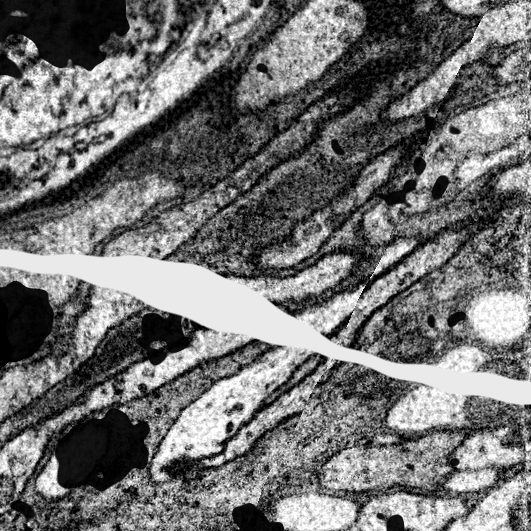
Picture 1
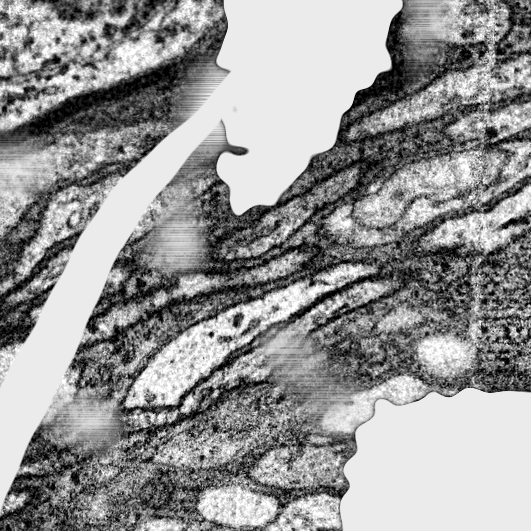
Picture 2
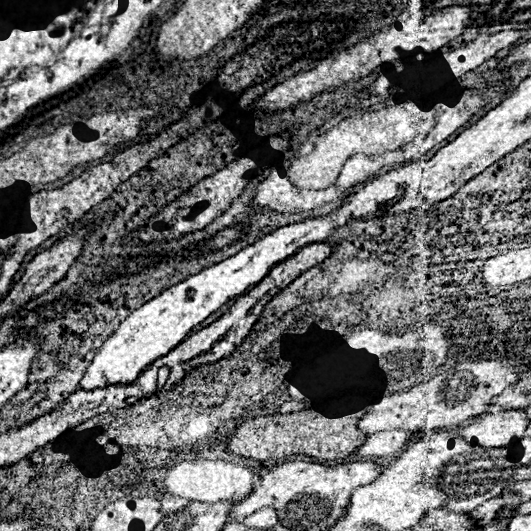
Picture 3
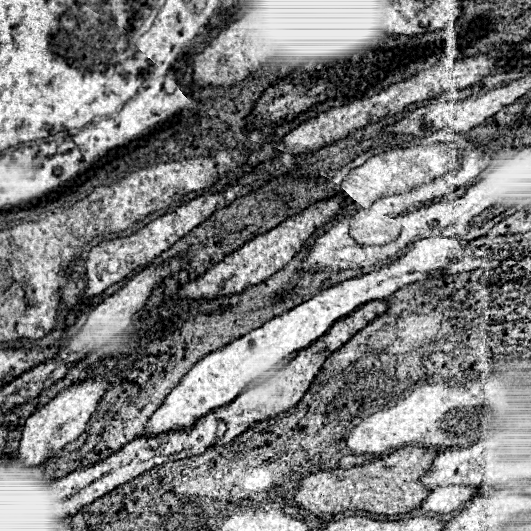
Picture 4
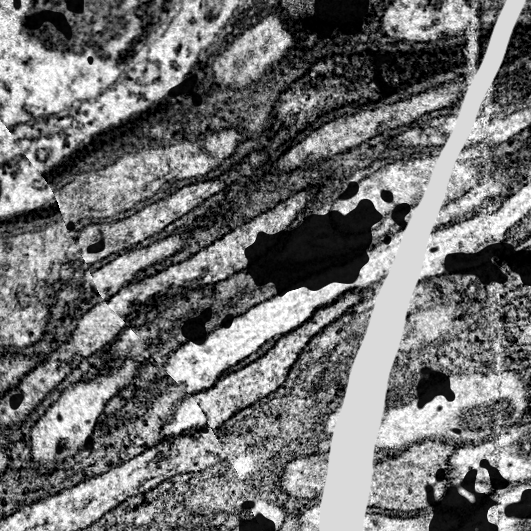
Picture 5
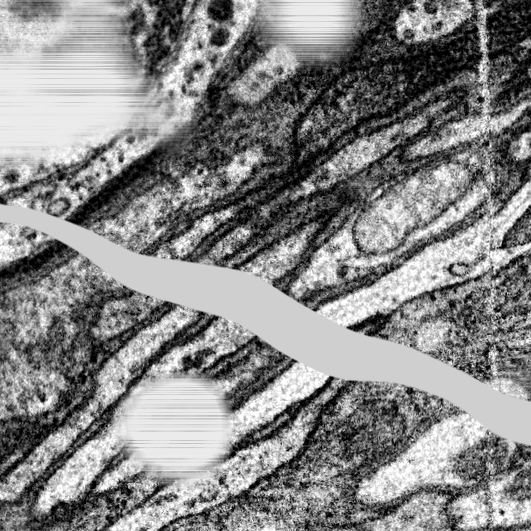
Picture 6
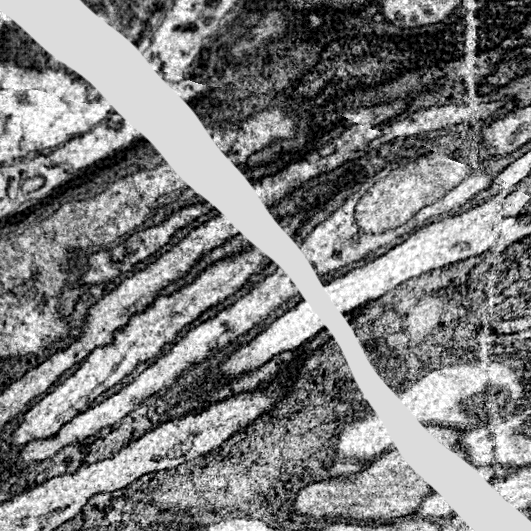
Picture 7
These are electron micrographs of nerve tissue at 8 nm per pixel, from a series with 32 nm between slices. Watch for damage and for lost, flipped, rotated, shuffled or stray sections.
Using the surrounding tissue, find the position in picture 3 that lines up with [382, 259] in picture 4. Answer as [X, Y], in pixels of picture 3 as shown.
[319, 204]

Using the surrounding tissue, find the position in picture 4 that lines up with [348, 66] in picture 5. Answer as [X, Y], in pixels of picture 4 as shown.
[337, 62]

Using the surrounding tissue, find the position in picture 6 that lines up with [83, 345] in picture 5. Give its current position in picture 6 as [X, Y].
[93, 405]

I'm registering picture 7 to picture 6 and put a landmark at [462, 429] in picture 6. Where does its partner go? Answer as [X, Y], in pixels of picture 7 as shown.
[462, 378]

